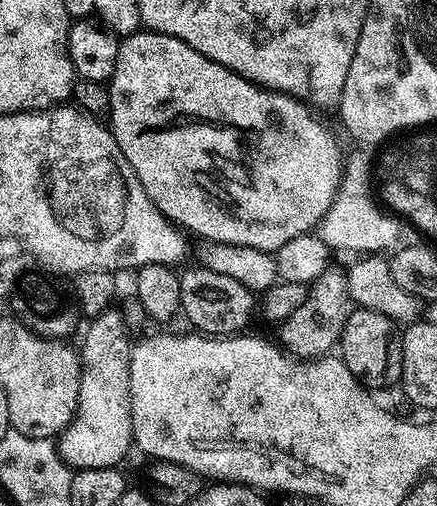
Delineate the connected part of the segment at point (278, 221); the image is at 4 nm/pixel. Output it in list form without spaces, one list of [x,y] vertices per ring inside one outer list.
[[[147,28],[129,34],[121,41],[118,60],[114,64],[114,72],[107,87],[110,96],[107,117],[112,118],[110,129],[114,140],[118,148],[122,148],[122,156],[126,156],[130,168],[134,168],[146,196],[150,196],[152,203],[164,213],[169,222],[183,228],[189,235],[198,234],[198,238],[202,240],[242,244],[246,248],[258,248],[269,252],[280,250],[289,240],[294,240],[294,236],[302,236],[319,227],[340,183],[342,150],[340,154],[340,146],[336,143],[335,136],[328,134],[327,128],[318,119],[312,118],[313,111],[305,103],[296,101],[289,94],[280,94],[277,90],[255,86],[250,80],[238,76],[238,72],[194,52],[190,44]]]

